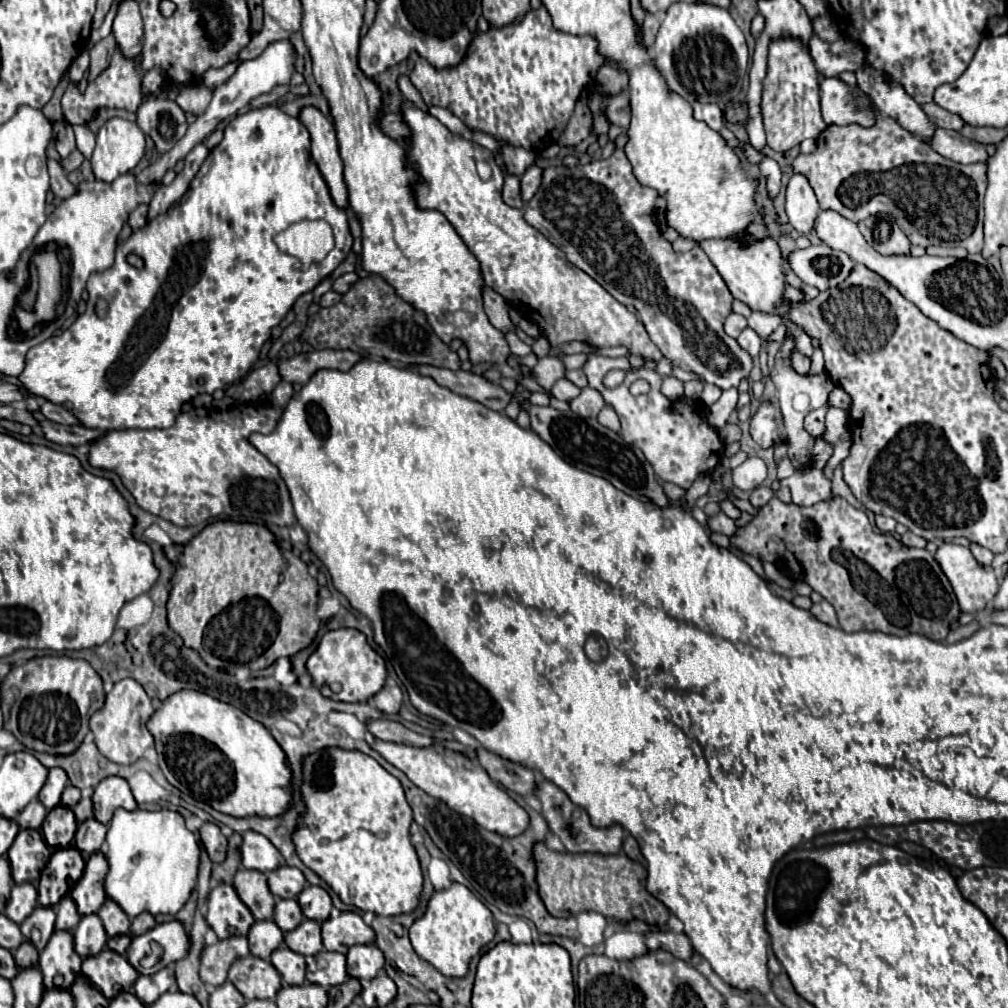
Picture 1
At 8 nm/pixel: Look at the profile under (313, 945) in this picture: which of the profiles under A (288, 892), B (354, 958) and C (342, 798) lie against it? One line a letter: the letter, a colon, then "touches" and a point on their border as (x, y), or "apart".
A: apart
B: apart
C: apart

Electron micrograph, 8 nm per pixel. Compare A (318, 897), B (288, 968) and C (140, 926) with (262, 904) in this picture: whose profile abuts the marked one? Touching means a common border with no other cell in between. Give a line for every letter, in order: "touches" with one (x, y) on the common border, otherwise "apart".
A: apart
B: apart
C: apart

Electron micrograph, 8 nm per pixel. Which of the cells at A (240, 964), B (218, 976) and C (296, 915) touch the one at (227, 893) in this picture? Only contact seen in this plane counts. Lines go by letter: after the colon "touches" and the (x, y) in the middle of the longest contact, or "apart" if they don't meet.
A: apart
B: touches (233, 936)
C: apart

